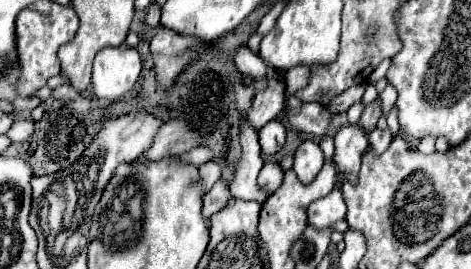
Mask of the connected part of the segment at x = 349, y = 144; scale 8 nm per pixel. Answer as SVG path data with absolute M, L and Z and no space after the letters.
M342 127L336 133L334 143L334 165L338 171L338 185L342 185L344 181L358 181L360 161L368 149L368 133L360 127Z

